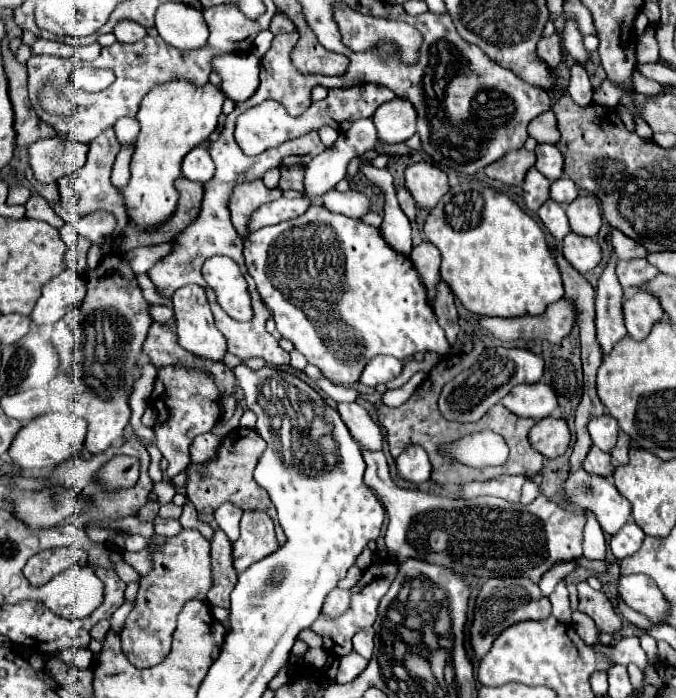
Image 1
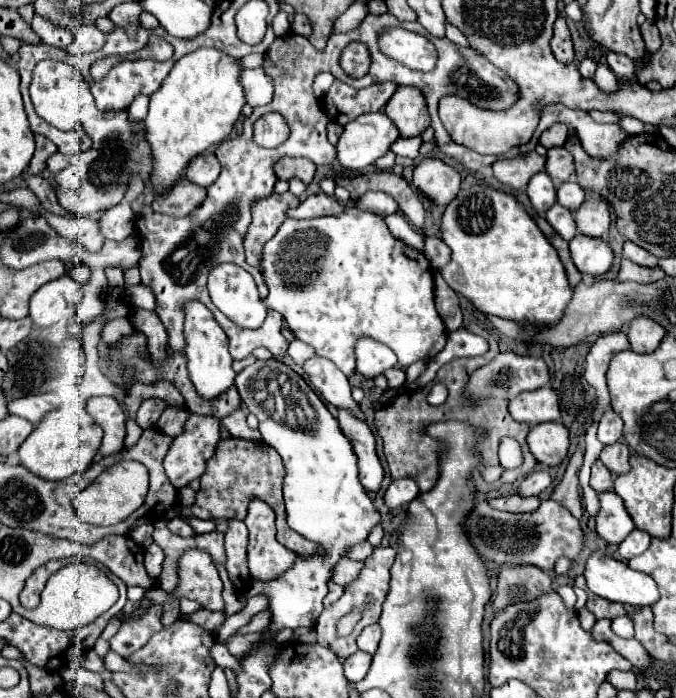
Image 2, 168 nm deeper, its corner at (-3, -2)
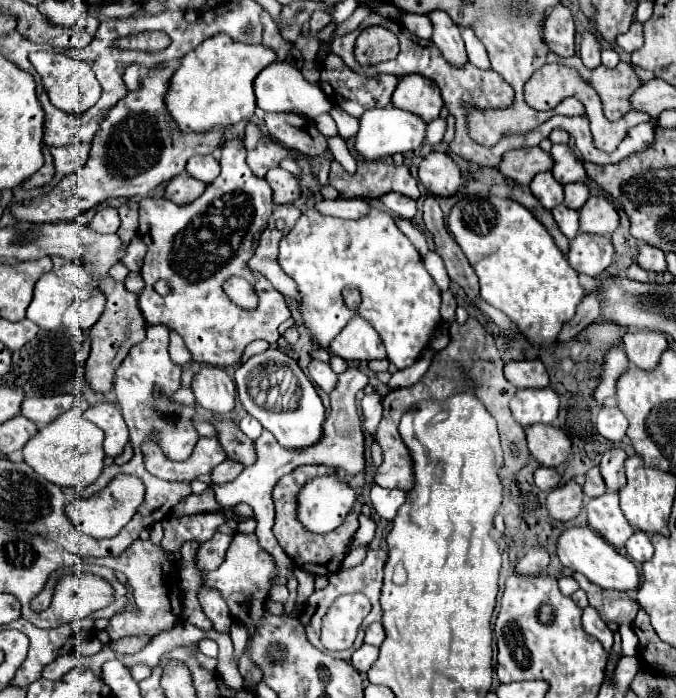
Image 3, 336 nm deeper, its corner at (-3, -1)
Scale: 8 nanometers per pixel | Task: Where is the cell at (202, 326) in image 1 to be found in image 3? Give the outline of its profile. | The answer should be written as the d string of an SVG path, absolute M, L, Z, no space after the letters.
M203 366L195 376L191 390L199 406L215 412L227 414L235 406L235 382L223 368L217 366Z

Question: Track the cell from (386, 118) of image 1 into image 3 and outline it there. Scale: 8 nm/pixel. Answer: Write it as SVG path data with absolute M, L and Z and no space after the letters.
M407 74L405 78L399 78L399 86L395 88L391 102L399 110L421 116L423 122L433 122L443 108L437 84L419 74Z

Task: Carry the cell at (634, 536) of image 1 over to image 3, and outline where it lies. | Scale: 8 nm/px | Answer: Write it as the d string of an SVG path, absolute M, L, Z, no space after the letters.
M641 530L633 532L633 536L627 540L625 548L627 548L627 556L635 562L645 562L653 556L651 538L649 538L647 532L641 532Z

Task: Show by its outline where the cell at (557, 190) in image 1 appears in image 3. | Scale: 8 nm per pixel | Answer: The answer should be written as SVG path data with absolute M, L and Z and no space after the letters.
M575 182L575 184L565 186L565 200L563 200L565 206L579 210L587 202L587 198L589 198L589 188L585 184Z

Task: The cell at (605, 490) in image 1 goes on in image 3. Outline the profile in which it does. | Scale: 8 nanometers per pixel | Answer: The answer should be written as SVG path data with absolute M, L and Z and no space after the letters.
M605 492L599 498L591 498L587 504L589 512L589 526L601 534L611 546L623 548L629 536L633 534L633 528L625 520L621 508L619 508L619 496L615 492Z

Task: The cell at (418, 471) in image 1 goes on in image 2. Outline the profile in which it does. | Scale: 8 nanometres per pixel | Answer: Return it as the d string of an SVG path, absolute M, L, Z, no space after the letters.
M404 477L391 482L385 492L383 501L393 511L393 509L399 509L399 507L407 505L409 501L413 501L417 497L417 493L419 493L417 483L413 483L413 479L409 479L409 477Z

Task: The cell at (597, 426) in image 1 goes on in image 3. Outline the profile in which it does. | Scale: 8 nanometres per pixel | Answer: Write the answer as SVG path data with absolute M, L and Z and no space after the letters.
M615 404L603 406L597 416L597 430L603 438L611 442L621 442L627 432L627 418L621 414L621 410Z

